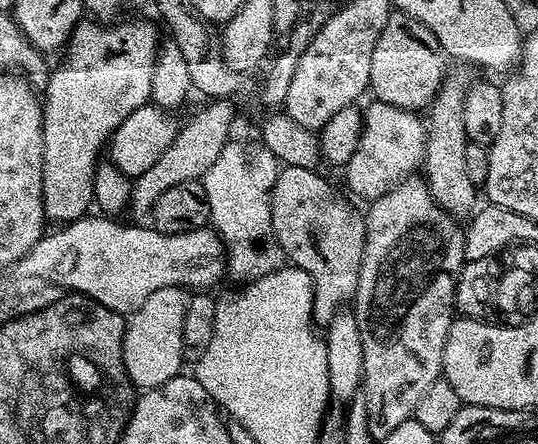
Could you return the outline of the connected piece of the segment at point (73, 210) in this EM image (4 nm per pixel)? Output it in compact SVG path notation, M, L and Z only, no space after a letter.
M126 19L123 23L119 21L111 22L109 25L103 25L98 21L80 21L74 27L74 32L70 34L69 40L64 48L66 56L62 59L62 64L58 68L49 72L44 88L44 102L42 106L42 136L44 137L44 153L42 154L42 196L44 197L44 213L47 220L54 225L65 225L81 219L91 210L94 203L94 169L100 162L98 150L105 148L110 142L110 136L114 130L136 109L147 106L150 103L150 94L152 93L152 73L154 72L154 63L158 59L160 50L160 34L146 19Z

